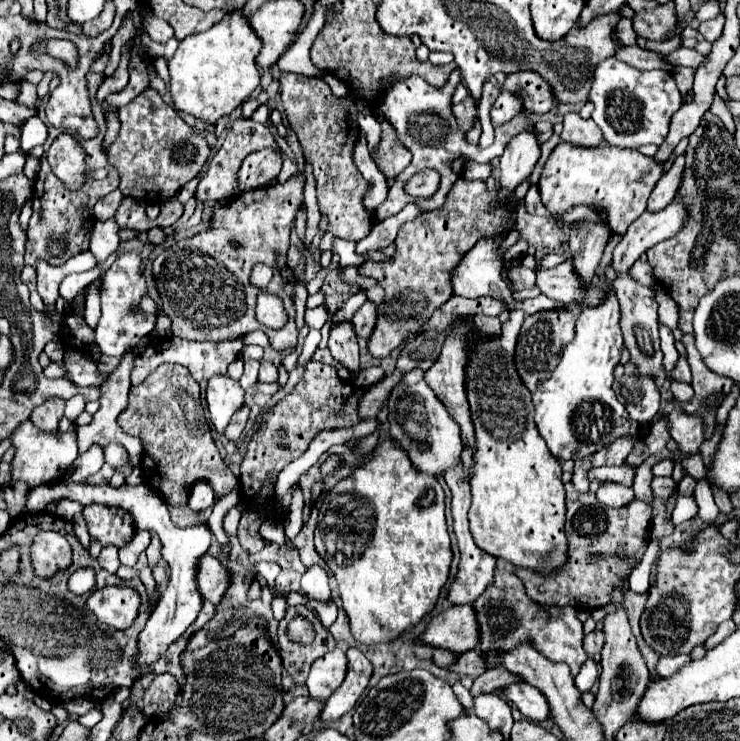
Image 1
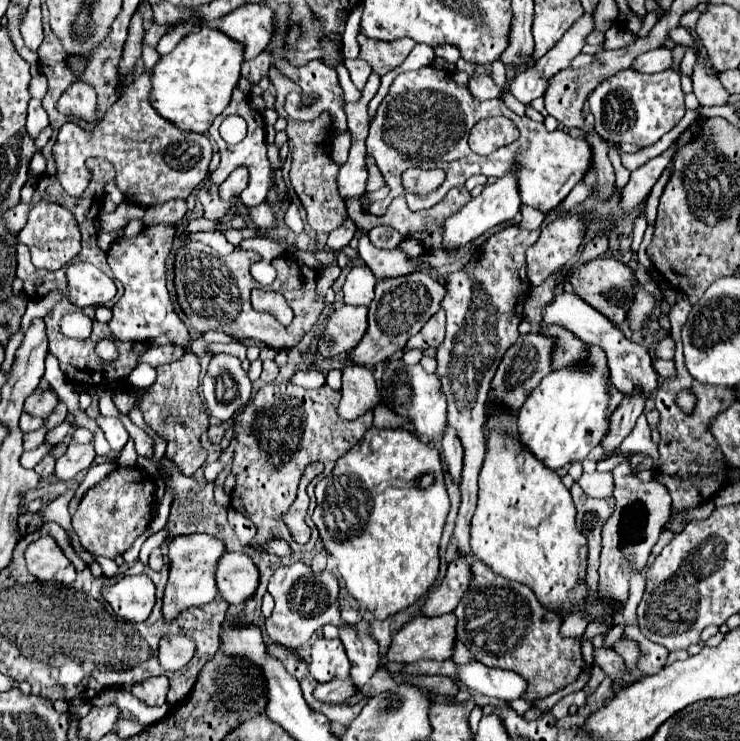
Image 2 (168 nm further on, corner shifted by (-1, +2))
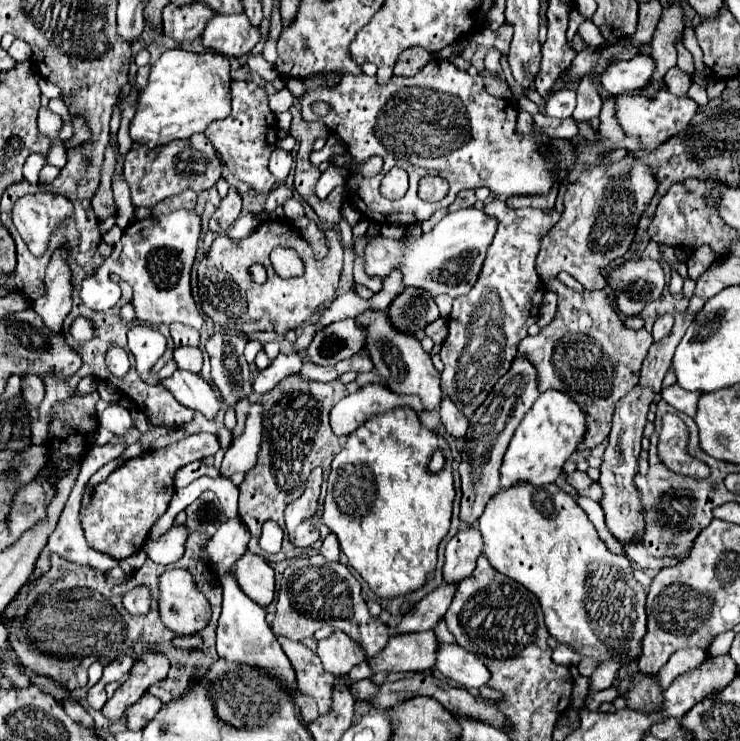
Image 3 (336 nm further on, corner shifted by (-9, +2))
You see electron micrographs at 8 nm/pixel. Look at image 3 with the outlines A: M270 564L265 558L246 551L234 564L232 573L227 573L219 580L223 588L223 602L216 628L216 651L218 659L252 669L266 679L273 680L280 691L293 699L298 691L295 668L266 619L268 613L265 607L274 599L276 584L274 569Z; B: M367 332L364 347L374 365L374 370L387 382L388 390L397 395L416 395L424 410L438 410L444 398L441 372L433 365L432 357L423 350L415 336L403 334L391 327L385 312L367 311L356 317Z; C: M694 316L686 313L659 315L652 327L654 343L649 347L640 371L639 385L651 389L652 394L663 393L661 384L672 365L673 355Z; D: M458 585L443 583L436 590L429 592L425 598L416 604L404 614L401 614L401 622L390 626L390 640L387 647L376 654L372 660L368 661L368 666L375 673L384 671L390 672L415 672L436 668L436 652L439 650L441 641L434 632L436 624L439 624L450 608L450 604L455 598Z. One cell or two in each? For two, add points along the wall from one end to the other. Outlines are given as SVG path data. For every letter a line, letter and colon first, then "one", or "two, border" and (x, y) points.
A: two, border (232, 572), (238, 587), (256, 603), (264, 607)
B: one
C: two, border (674, 316), (670, 332), (654, 342)
D: two, border (433, 630), (395, 632), (391, 634)

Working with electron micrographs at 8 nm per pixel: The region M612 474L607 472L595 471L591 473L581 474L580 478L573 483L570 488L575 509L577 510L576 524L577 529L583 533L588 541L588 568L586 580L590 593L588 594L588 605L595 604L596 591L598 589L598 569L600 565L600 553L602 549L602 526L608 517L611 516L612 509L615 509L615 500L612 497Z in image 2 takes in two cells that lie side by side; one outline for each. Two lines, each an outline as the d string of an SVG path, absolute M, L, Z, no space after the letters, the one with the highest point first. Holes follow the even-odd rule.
M595 471L581 474L576 483L582 488L583 492L592 498L612 497L612 474L607 472Z
M577 483L570 488L575 509L577 510L577 529L583 533L588 541L588 568L586 580L590 593L588 594L588 605L595 604L596 591L598 589L598 569L600 565L600 553L602 549L602 526L612 509L615 509L613 497L592 498L583 492Z

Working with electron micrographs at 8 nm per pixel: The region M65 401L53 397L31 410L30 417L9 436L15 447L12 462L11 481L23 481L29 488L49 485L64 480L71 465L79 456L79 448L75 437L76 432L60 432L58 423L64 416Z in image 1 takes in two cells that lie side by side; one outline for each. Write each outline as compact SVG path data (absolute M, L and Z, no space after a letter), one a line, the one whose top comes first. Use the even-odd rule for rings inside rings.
M53 397L31 410L30 421L33 422L42 433L59 435L58 423L64 416L65 401L62 398Z
M30 419L22 422L22 425L9 436L16 449L12 462L11 481L23 481L29 488L35 488L64 480L74 460L79 456L75 434L75 431L61 432L59 435L42 433L42 430L38 429Z

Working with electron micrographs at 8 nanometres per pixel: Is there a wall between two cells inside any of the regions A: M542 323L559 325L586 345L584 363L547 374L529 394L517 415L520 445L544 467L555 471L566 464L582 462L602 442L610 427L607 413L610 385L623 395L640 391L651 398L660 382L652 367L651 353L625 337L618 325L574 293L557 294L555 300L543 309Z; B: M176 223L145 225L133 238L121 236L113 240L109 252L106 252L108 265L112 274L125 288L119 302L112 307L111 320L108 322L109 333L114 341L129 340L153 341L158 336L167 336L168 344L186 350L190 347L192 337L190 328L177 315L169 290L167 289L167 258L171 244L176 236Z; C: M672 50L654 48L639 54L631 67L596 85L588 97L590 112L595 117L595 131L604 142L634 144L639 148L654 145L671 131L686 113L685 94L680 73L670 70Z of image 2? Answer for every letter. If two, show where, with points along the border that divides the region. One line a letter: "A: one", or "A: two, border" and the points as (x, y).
A: two, border (586, 345), (594, 344), (603, 353), (607, 362), (607, 371), (611, 384)
B: one
C: two, border (629, 67), (642, 73), (654, 73), (663, 69), (669, 69)

